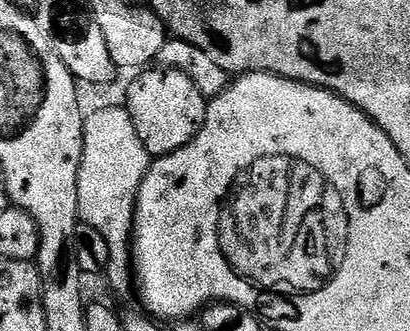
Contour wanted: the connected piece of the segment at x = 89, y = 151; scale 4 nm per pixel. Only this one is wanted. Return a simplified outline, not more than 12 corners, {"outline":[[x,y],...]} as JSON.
{"outline":[[126,107],[86,113],[79,218],[133,292],[131,232],[152,159]]}

